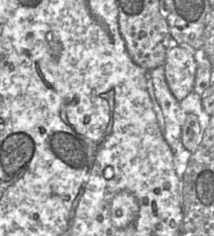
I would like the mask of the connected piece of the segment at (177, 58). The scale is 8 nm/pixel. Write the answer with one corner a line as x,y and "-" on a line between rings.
178,44
167,50
163,64
165,79
179,102
193,91
197,66
193,50

